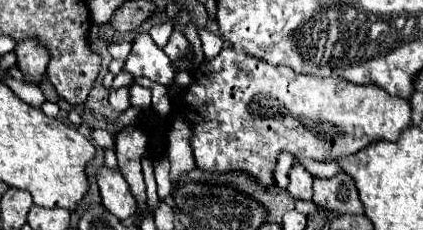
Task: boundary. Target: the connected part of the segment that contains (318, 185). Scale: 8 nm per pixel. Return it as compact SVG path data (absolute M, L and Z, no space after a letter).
M345 172L331 178L313 176L313 190L313 200L319 204L319 208L335 214L363 214L363 202L359 200L355 180Z

